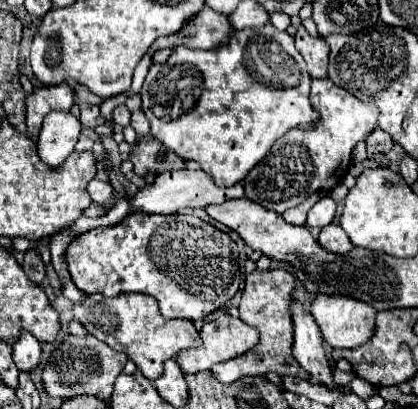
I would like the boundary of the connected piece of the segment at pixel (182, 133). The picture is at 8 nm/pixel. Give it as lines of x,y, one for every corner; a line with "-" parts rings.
275,26
247,28
235,32
227,46
215,50
191,50
177,46
173,56
163,64
153,64
141,88
143,112
151,124
153,136
185,160
197,160
213,176
217,186
243,182
269,148
291,128
317,122
309,104
309,84
305,60
297,52
293,38

